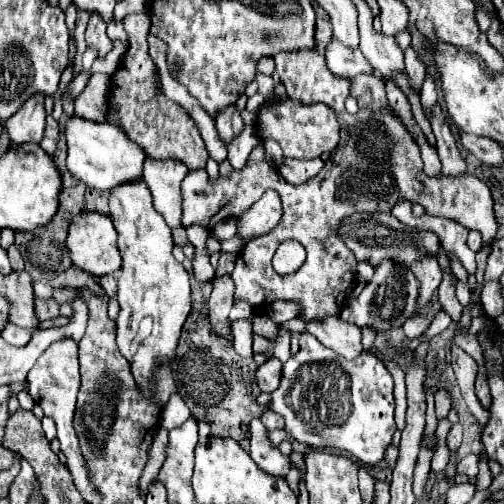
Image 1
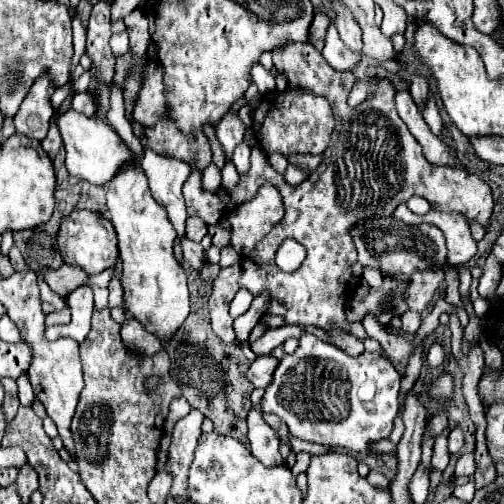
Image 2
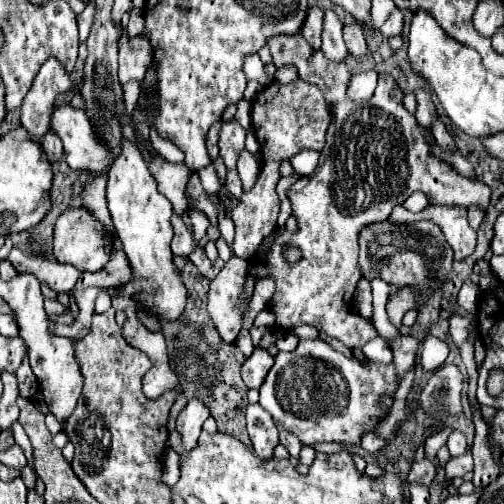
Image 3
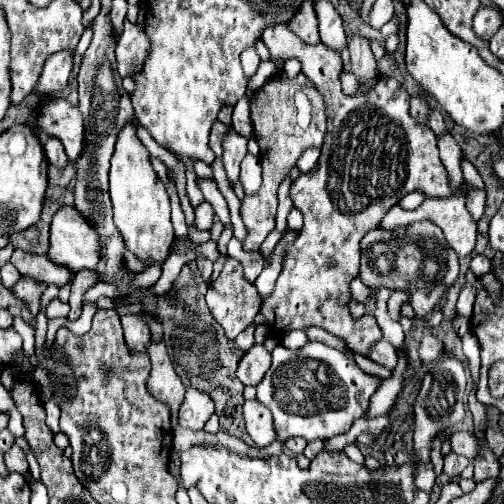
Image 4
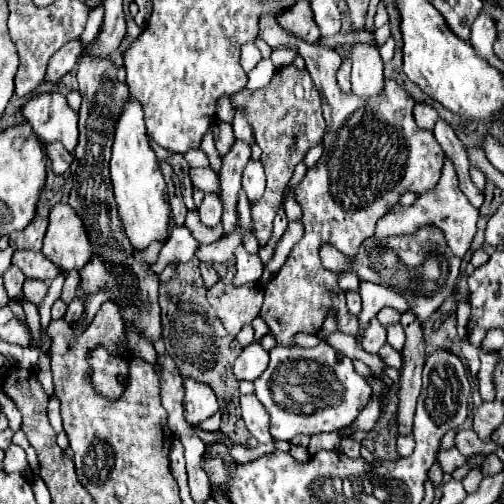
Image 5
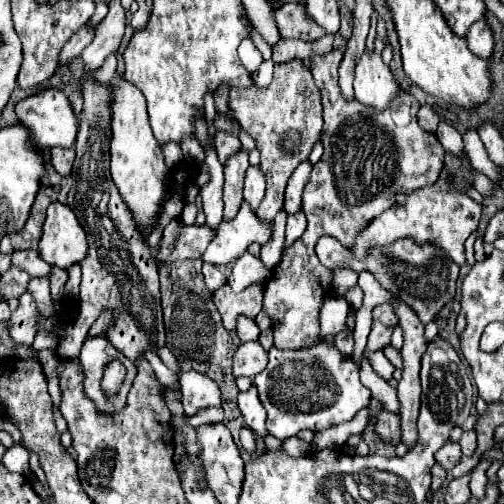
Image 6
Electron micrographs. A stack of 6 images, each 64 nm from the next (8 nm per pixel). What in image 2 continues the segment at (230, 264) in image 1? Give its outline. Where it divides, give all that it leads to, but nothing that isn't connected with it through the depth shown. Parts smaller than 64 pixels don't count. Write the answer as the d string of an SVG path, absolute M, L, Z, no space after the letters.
M224 246L224 248L220 250L220 254L222 254L222 258L220 258L220 266L222 266L222 268L240 262L240 256L236 256L236 252L234 252L232 246Z

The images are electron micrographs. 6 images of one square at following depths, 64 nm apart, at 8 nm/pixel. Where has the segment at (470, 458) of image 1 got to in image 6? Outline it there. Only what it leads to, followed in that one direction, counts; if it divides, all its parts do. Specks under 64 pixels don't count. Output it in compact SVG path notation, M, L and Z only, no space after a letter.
M446 442L438 452L436 452L436 462L444 468L444 470L452 470L458 460L460 460L462 452L460 452L460 444L458 442Z

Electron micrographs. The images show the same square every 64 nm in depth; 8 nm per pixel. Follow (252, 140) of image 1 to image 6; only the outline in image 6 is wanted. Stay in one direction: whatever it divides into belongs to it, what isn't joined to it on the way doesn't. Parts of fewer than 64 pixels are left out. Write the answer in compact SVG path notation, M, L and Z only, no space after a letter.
M250 166L246 170L246 180L244 180L244 200L258 210L260 202L264 200L264 192L266 192L266 180L264 174L260 172L260 168Z

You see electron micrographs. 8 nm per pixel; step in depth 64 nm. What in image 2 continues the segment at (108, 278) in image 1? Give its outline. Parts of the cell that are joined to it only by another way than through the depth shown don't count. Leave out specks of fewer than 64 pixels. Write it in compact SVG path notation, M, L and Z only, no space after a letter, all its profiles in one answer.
M113 278L109 284L108 306L110 309L124 308L123 288L118 278Z

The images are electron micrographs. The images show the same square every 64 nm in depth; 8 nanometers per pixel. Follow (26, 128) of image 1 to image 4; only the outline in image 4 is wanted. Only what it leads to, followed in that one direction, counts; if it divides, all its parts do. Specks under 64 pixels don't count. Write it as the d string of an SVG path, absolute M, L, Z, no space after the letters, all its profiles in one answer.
M62 50L62 52L52 54L44 64L36 90L46 96L62 90L72 72L72 64L74 64L74 50Z

